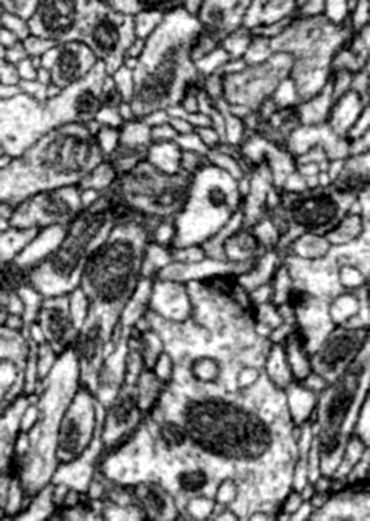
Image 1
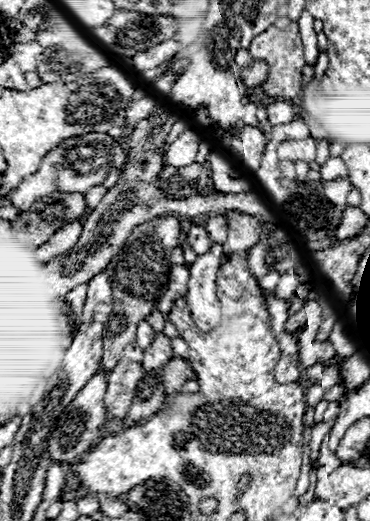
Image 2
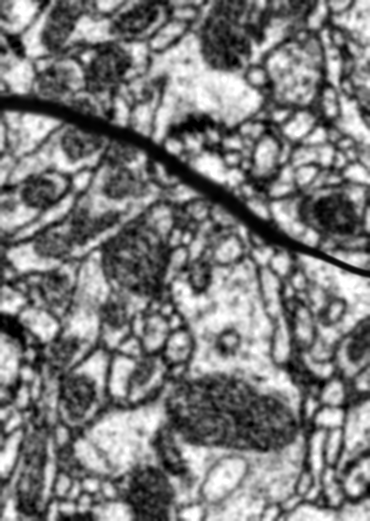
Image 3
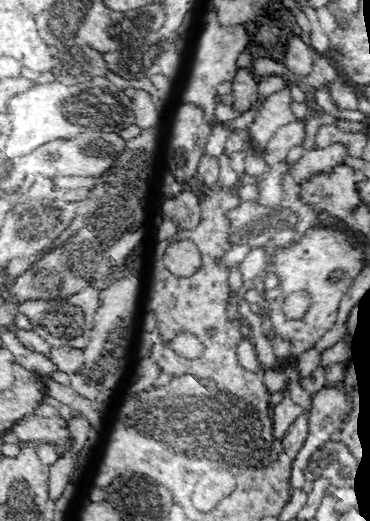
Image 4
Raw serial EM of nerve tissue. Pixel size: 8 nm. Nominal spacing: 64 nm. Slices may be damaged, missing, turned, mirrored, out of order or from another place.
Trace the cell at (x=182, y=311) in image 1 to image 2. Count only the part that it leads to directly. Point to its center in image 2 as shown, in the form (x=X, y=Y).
(x=202, y=301)

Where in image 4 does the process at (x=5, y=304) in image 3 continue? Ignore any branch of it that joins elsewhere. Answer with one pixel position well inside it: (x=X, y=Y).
(x=29, y=339)

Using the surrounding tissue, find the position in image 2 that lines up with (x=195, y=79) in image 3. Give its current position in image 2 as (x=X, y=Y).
(x=192, y=90)

